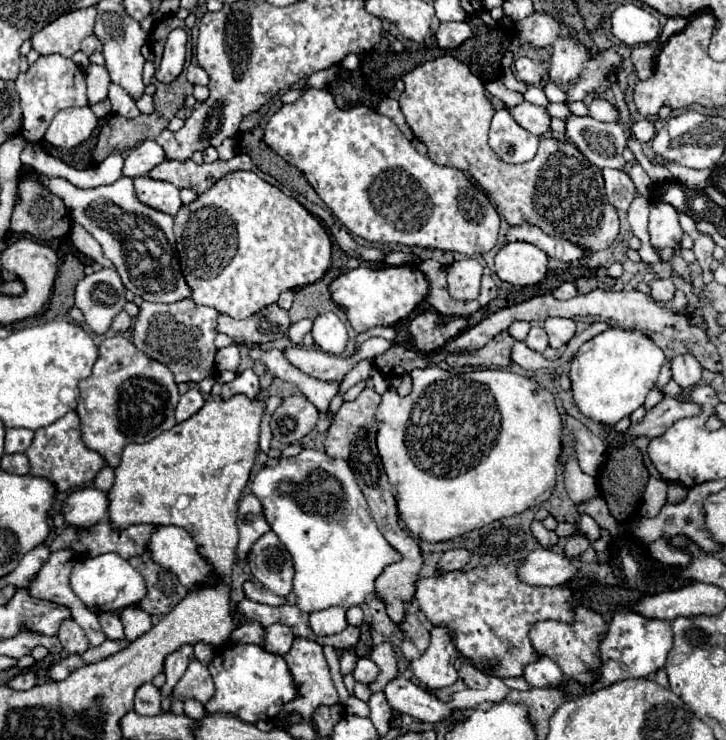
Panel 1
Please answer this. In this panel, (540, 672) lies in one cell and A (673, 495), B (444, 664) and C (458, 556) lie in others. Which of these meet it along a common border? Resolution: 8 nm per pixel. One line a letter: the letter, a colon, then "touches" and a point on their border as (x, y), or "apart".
A: apart
B: apart
C: apart

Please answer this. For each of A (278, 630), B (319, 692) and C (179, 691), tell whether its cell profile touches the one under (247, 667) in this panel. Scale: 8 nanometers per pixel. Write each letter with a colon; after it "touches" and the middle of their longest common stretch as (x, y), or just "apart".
A: touches (272, 653)
B: touches (295, 682)
C: touches (213, 684)

